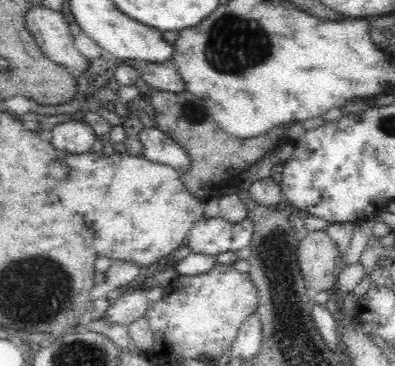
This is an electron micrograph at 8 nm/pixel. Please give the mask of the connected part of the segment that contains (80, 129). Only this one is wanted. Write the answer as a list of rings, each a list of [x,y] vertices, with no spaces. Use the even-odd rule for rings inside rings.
[[[70,120],[57,124],[51,130],[51,143],[58,151],[82,154],[92,151],[98,137],[90,125],[84,121]]]

